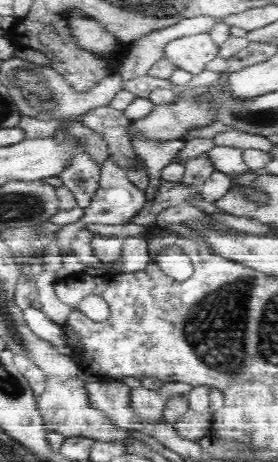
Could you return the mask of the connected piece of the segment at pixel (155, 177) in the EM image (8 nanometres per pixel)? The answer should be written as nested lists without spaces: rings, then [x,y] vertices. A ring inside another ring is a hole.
[[[137,141],[132,144],[149,167],[148,186],[146,186],[144,191],[147,205],[156,205],[157,199],[160,196],[161,170],[173,162],[173,158],[184,148],[185,142],[179,141],[152,145],[152,143],[146,143],[146,141]]]

